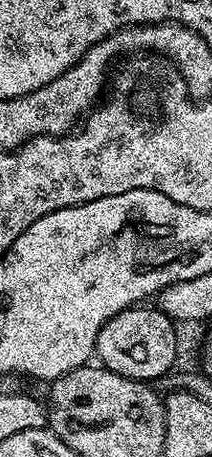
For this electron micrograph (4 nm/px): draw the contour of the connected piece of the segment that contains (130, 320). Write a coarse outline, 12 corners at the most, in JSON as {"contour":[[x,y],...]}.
{"contour":[[124,309],[100,329],[97,362],[151,381],[178,359],[175,320]]}

